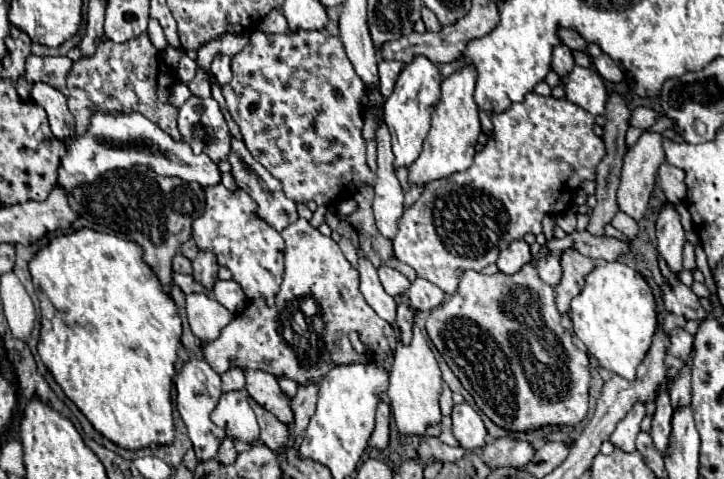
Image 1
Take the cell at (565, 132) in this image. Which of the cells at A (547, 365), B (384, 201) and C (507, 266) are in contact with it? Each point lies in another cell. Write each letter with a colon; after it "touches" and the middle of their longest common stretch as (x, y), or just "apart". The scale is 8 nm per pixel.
A: touches (461, 278)
B: touches (396, 223)
C: touches (506, 247)

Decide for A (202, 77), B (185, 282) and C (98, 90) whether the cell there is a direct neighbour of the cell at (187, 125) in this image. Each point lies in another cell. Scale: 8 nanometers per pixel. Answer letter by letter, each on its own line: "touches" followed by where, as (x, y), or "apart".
A: touches (201, 97)
B: apart
C: touches (177, 126)

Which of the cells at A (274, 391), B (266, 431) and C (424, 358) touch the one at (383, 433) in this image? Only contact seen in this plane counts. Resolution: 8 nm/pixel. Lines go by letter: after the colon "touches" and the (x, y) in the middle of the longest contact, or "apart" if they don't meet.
A: apart
B: apart
C: touches (391, 413)

